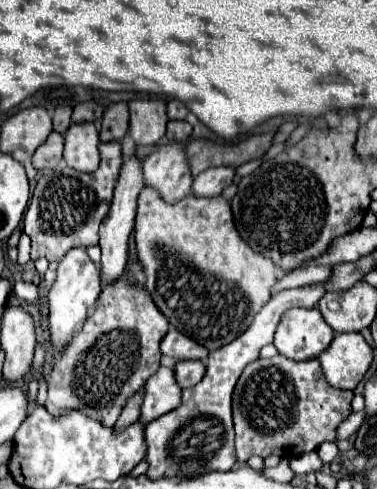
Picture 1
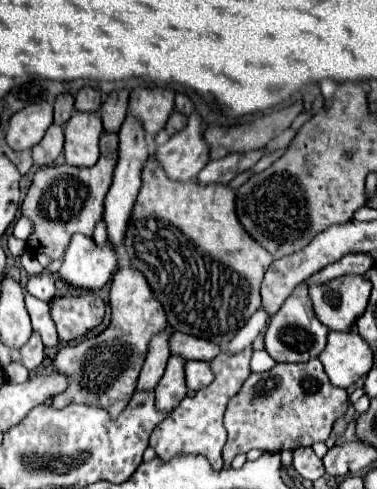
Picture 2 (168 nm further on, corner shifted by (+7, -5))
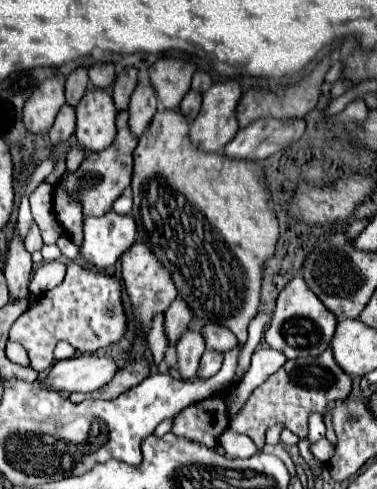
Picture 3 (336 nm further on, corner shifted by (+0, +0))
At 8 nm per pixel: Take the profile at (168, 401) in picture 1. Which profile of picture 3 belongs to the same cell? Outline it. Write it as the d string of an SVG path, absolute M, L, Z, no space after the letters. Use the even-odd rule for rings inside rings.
M188 329L176 343L176 351L178 351L178 371L182 375L182 379L190 379L196 375L200 357L204 353L204 337L200 331L192 331Z

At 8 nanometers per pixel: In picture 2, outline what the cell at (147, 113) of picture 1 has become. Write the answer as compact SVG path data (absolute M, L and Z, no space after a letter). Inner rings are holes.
M137 86L135 90L131 90L129 112L143 124L149 136L155 136L171 116L173 98L175 98L175 92L171 88Z

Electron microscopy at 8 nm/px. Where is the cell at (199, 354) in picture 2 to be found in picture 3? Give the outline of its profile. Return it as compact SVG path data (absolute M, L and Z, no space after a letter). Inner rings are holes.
M216 323L206 325L202 329L202 335L206 339L206 347L220 351L220 353L226 353L226 351L230 351L232 347L238 345L236 335L228 327L222 327L222 325L216 325Z

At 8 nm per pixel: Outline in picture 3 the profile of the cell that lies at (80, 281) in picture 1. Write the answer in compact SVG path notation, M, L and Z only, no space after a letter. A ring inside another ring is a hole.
M108 211L102 217L84 219L82 257L98 269L112 267L136 239L136 221L132 215Z

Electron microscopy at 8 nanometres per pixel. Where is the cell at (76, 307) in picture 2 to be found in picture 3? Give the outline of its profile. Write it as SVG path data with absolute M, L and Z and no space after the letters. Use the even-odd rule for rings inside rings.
M70 263L64 281L52 291L42 293L36 303L14 321L10 339L28 351L30 365L42 373L54 365L54 347L58 341L70 343L80 353L94 353L120 341L126 335L126 325L120 281L106 271Z

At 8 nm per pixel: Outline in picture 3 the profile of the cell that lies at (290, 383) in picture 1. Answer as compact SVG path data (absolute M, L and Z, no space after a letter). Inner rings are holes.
M326 349L318 357L290 359L274 375L270 375L260 387L254 389L242 411L232 419L230 427L236 433L248 435L258 449L264 443L264 433L276 423L282 423L286 429L290 429L302 439L308 435L308 415L314 411L324 413L328 403L348 397L350 389L352 389L352 381L334 361L330 349Z

